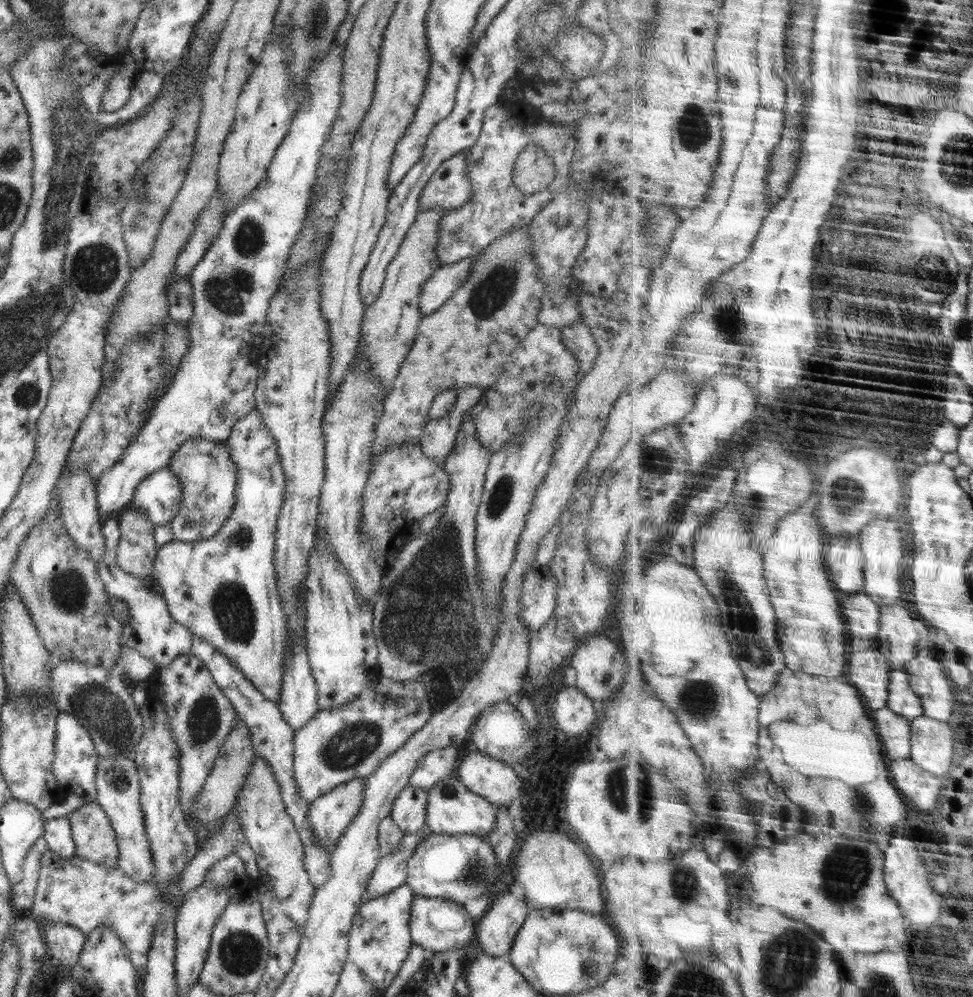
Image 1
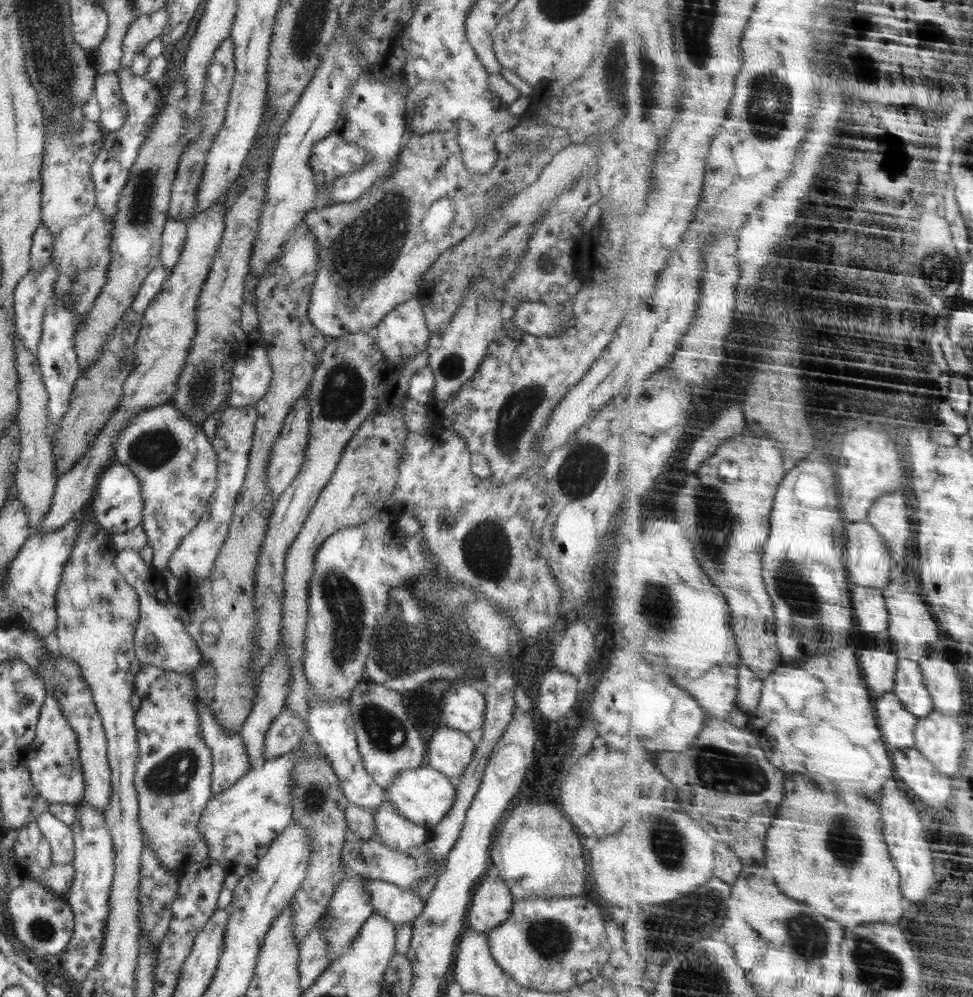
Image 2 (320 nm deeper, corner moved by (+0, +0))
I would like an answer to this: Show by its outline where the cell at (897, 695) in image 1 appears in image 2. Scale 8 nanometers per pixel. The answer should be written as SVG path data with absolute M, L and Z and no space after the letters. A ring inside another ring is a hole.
M901 659L897 688L894 692L902 699L906 708L919 718L930 716L937 710L937 706L934 706L934 698L926 686L920 662L916 660Z

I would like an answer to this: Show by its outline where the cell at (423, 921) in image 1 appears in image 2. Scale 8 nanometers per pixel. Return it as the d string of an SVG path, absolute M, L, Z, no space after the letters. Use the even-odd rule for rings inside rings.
M366 879L365 889L370 893L373 912L386 917L395 925L411 922L422 912L424 900L411 888L404 888L391 882Z

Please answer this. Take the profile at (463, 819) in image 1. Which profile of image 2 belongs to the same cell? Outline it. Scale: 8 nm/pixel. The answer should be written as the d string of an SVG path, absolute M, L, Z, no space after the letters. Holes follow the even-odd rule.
M428 766L401 770L384 790L389 794L391 804L402 816L426 829L436 826L444 818L455 797L455 789L449 777Z

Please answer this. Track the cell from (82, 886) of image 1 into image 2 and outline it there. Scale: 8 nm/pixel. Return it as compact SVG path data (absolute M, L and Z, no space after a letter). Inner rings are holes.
M37 821L26 823L17 829L15 841L16 862L24 865L44 888L66 899L74 880L73 864L56 865L52 862L49 843Z

